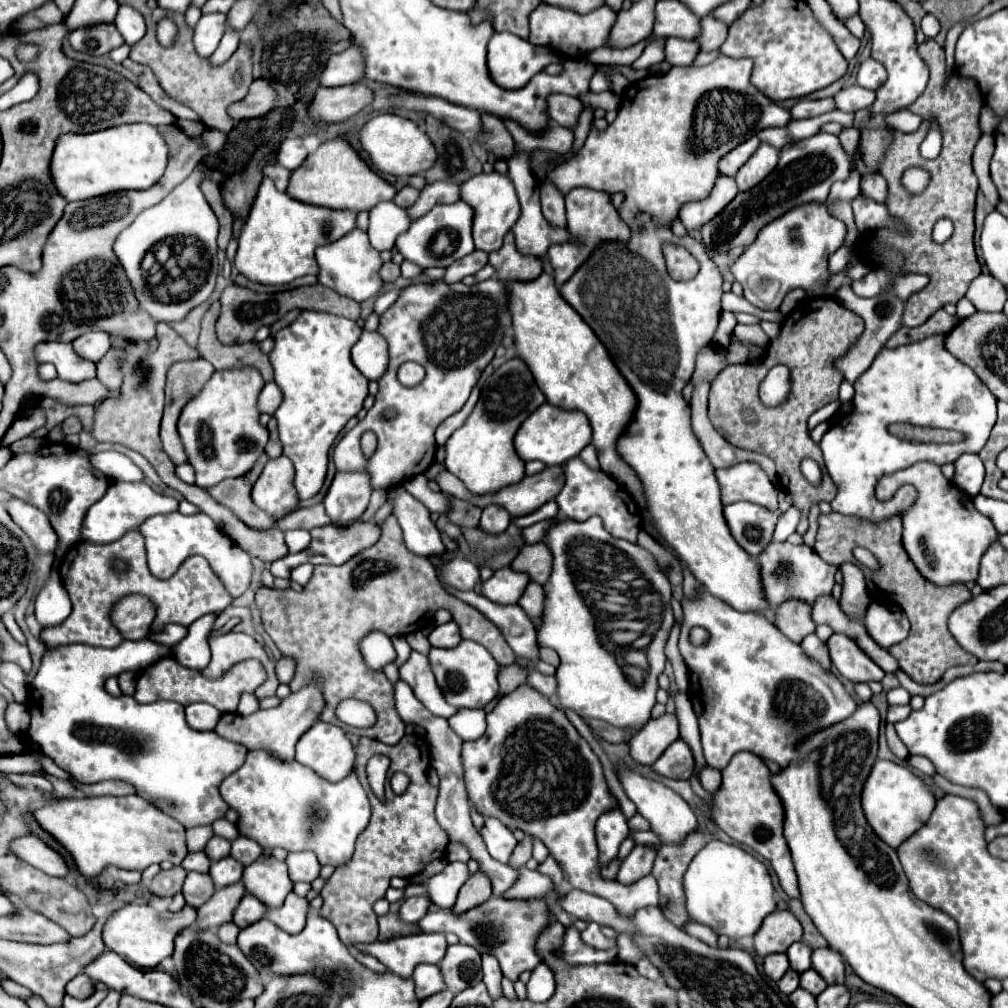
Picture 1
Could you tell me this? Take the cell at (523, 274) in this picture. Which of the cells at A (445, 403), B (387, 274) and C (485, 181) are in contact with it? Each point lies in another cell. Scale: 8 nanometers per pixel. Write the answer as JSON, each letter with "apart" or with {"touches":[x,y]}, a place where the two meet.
{"A":{"touches":[500,279]},"B":"apart","C":{"touches":[502,243]}}

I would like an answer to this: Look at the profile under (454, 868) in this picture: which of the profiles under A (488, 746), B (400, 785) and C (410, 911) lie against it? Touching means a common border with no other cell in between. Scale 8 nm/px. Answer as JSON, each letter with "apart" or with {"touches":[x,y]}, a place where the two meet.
{"A":"apart","B":"apart","C":{"touches":[430,898]}}

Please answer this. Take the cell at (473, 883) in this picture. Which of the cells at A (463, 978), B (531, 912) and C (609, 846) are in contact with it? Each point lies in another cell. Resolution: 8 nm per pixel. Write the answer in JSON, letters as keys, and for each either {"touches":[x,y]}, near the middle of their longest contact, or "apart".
{"A":"apart","B":{"touches":[472,907]},"C":"apart"}

